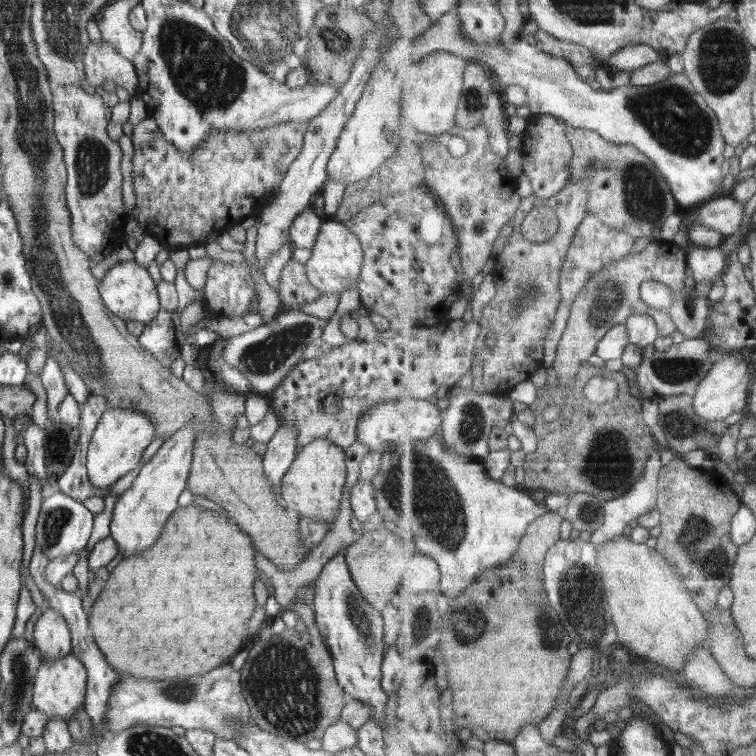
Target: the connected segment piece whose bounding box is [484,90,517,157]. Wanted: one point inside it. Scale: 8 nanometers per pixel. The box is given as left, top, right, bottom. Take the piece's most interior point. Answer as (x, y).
(496, 120)

